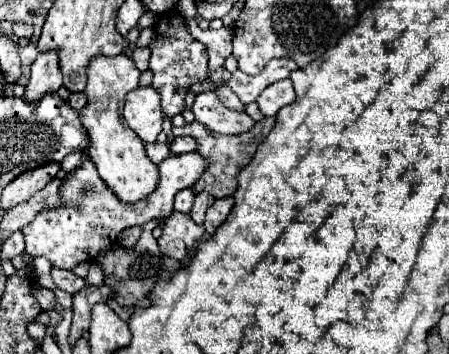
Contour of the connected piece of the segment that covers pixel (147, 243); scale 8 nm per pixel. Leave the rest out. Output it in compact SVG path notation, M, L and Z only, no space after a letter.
M157 221L143 225L143 235L139 237L135 247L131 247L131 249L119 247L117 251L107 251L101 255L101 261L105 263L105 285L115 291L115 299L125 307L127 305L129 307L133 307L133 305L147 307L149 305L147 295L155 287L155 283L159 279L169 279L181 267L179 261L169 259L159 251L159 245L157 245L155 237L151 235L151 231L155 227L157 227Z

